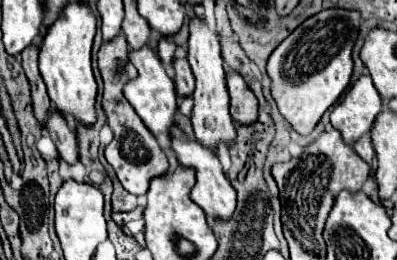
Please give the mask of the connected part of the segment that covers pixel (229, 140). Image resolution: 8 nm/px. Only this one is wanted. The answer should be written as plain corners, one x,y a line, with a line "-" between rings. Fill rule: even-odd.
192,17
190,21
190,39
188,39
188,61
192,67
192,73
196,77
196,89
192,93
194,107
192,107
192,127
196,139
208,147
216,149
220,145
232,145
236,141
236,125
230,117
230,99
226,91
226,75
222,69
222,55
220,55
220,43
216,31
210,31
206,21

